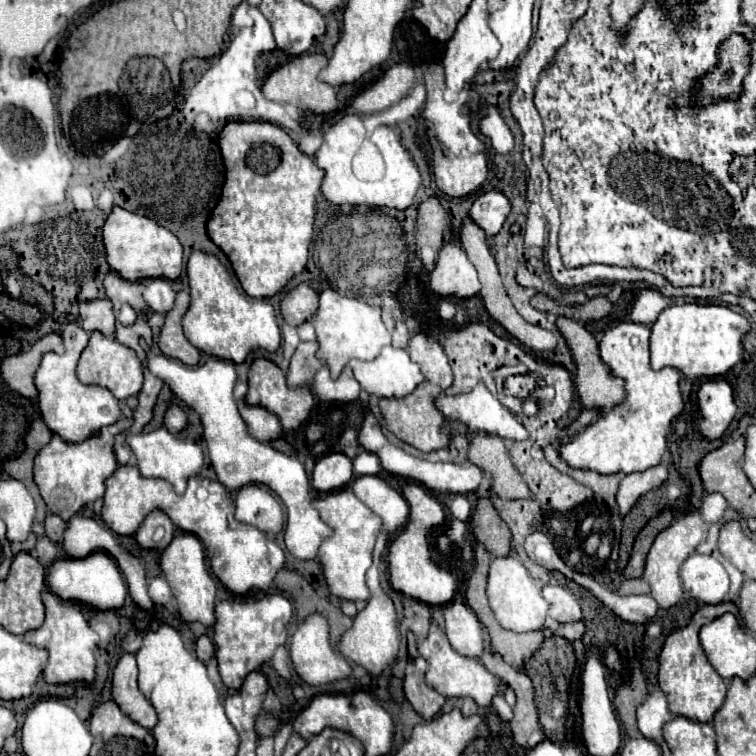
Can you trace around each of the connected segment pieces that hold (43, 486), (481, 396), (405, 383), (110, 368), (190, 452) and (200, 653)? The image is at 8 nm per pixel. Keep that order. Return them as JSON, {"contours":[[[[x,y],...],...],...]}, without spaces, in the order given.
{"contours":[[[[122,418],[112,426],[100,430],[98,436],[92,436],[80,444],[66,444],[60,436],[52,436],[52,440],[36,454],[34,458],[34,482],[40,488],[40,494],[48,506],[48,510],[68,522],[82,506],[104,496],[106,480],[116,472],[118,462],[112,452],[114,436],[124,432],[132,424],[130,418]]],[[[478,384],[472,392],[458,394],[458,396],[446,396],[446,392],[443,392],[436,398],[436,408],[446,418],[466,424],[468,430],[472,430],[472,432],[486,432],[486,434],[494,434],[494,436],[500,436],[506,440],[526,440],[528,438],[528,430],[522,426],[520,418],[516,414],[512,414],[508,408],[504,408],[500,404],[500,400],[488,392],[488,388],[484,384]]],[[[386,346],[380,356],[370,362],[352,360],[350,368],[362,390],[376,398],[400,398],[410,394],[422,376],[408,352],[394,346]]],[[[92,332],[88,346],[84,348],[76,374],[82,384],[98,384],[102,388],[108,388],[118,400],[125,400],[136,395],[141,389],[143,381],[143,366],[134,350],[122,346],[114,338],[104,336],[102,332]]],[[[158,428],[148,434],[132,434],[126,438],[126,442],[138,460],[140,474],[146,478],[162,478],[162,480],[170,482],[174,486],[176,494],[184,492],[186,480],[190,476],[196,476],[202,468],[202,462],[204,462],[202,446],[196,440],[170,434],[166,428]]],[[[206,634],[196,640],[196,656],[198,656],[198,660],[202,660],[202,662],[208,662],[208,660],[214,656],[212,638],[208,638]]]]}

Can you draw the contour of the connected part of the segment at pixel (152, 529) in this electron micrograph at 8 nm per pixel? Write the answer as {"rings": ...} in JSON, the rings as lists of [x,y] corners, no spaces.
{"rings":[[[154,510],[146,516],[146,520],[140,524],[140,528],[136,530],[136,542],[142,548],[156,548],[156,550],[164,550],[172,538],[174,538],[174,524],[172,520],[160,512]]]}

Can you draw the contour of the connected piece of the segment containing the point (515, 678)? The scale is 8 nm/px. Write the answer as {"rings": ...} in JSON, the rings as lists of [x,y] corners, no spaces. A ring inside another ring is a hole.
{"rings":[[[484,650],[484,654],[482,654],[482,662],[492,674],[496,674],[498,678],[502,678],[506,684],[512,686],[512,690],[516,694],[516,704],[514,704],[514,718],[510,720],[510,728],[512,728],[514,742],[528,750],[530,736],[538,736],[538,732],[540,732],[540,736],[544,736],[540,718],[538,718],[534,686],[532,686],[530,678],[524,672],[514,670],[498,654],[492,654],[488,650]]]}

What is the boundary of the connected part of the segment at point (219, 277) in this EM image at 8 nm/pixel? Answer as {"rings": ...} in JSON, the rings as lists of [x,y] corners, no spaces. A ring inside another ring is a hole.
{"rings":[[[194,252],[186,266],[190,280],[190,308],[182,318],[184,334],[200,352],[220,360],[242,364],[256,350],[276,352],[280,348],[280,328],[274,306],[268,300],[250,298],[234,282],[220,260],[206,252]]]}

